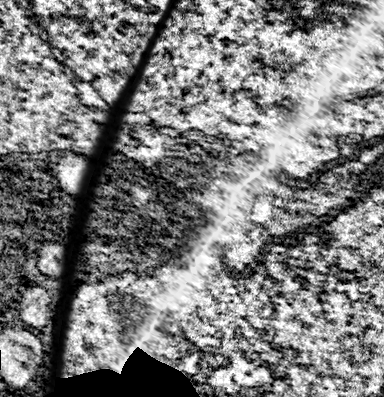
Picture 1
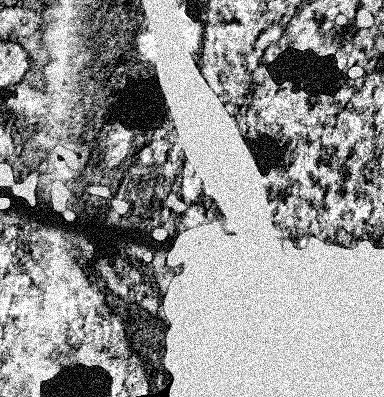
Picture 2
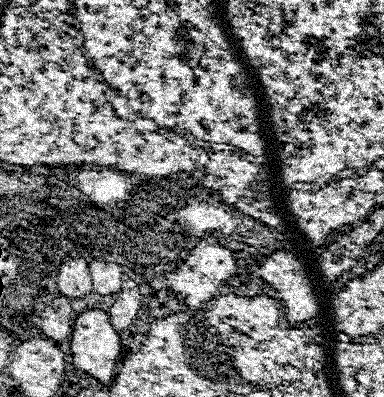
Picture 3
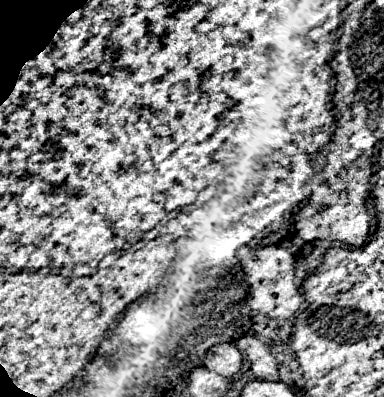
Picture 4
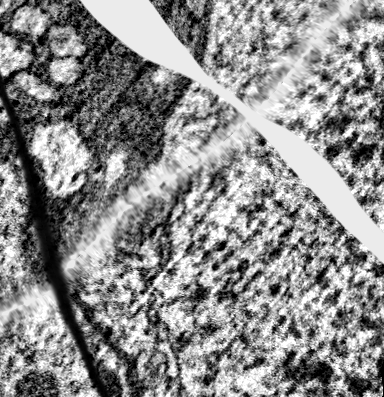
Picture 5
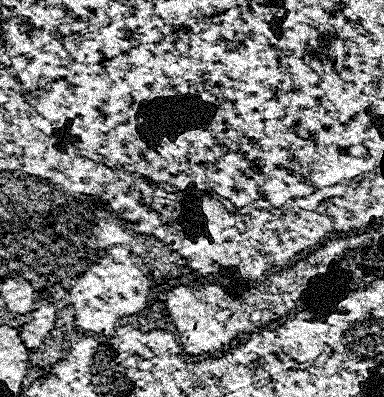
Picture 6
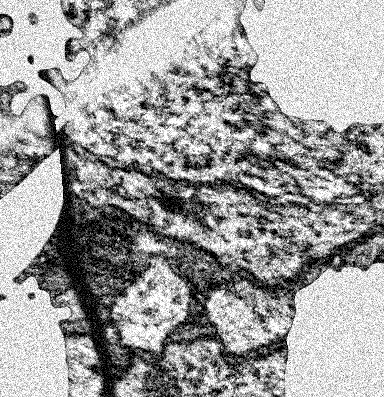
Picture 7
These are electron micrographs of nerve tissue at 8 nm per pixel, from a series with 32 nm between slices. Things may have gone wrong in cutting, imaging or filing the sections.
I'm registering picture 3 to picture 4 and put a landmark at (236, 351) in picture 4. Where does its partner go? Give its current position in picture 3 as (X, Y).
(119, 285)

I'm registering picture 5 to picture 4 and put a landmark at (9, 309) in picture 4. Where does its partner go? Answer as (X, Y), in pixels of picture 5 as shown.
(313, 9)

